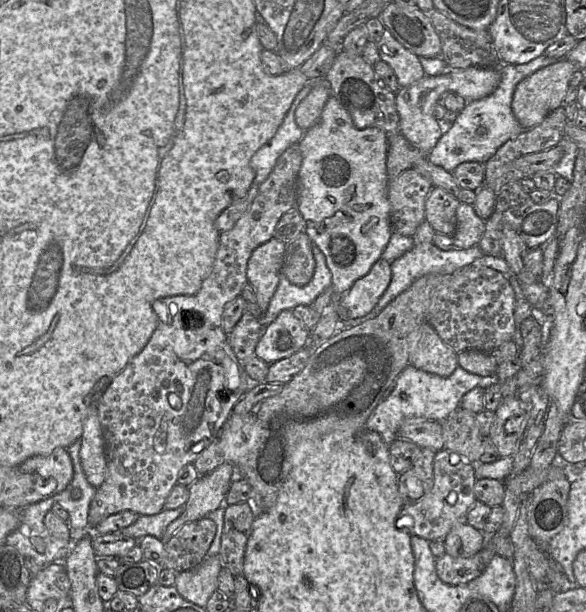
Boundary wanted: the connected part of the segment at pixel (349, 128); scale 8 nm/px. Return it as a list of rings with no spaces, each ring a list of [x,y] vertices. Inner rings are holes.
[[[330,96],[317,123],[305,131],[298,144],[302,162],[297,177],[296,207],[305,221],[305,232],[325,256],[332,276],[331,287],[335,292],[335,302],[324,308],[310,334],[307,347],[312,354],[339,330],[341,316],[338,312],[338,300],[356,280],[370,271],[393,234],[387,195],[390,181],[387,172],[389,135],[378,127],[356,128],[349,112],[334,96]]]

